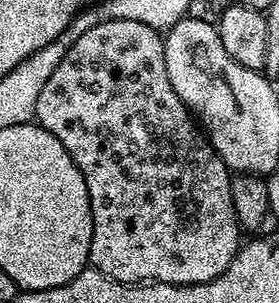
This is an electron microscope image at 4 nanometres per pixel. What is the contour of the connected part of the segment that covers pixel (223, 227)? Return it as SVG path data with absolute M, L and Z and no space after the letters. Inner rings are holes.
M107 18L106 23L98 23L78 45L78 64L74 72L66 79L58 100L54 103L54 112L50 115L48 130L57 137L70 151L75 166L81 168L83 175L96 188L96 195L102 198L100 211L106 214L106 232L101 232L100 247L102 243L102 267L101 274L121 283L133 283L135 285L149 285L151 283L176 283L189 285L192 283L211 283L219 280L231 270L232 264L238 258L240 242L238 243L238 231L240 232L240 220L236 206L236 187L230 184L231 168L218 154L217 146L206 140L206 135L194 124L195 116L191 108L186 106L186 101L178 95L177 88L171 79L171 72L167 62L168 47L157 30L140 21L131 19Z

